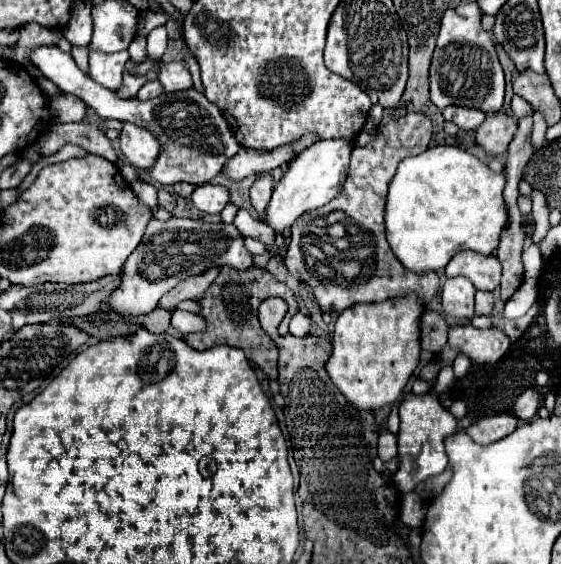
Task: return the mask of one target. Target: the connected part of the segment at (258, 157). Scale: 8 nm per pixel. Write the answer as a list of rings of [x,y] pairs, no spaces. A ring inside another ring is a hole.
[[[304,137],[304,141],[296,141],[296,145],[288,149],[274,149],[274,151],[256,151],[256,149],[240,149],[234,157],[224,163],[222,173],[232,181],[242,181],[250,175],[260,175],[272,171],[288,161],[292,153],[300,153],[304,147],[310,147],[316,137]]]

